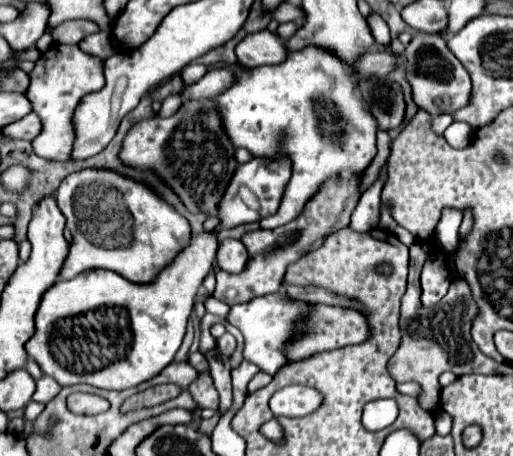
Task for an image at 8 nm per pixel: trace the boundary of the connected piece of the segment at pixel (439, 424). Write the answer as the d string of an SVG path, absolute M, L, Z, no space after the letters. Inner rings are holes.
M436 412L436 434L448 436L452 428L452 418L446 412Z

